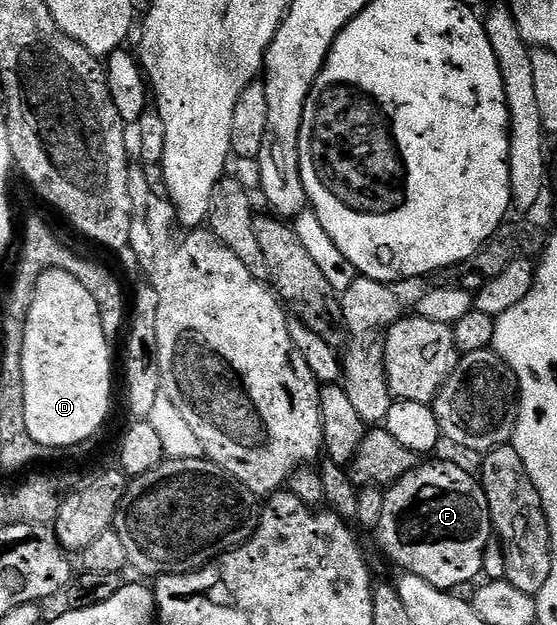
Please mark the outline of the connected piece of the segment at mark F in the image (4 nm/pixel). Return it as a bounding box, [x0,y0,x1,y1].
[377,462,493,591]

